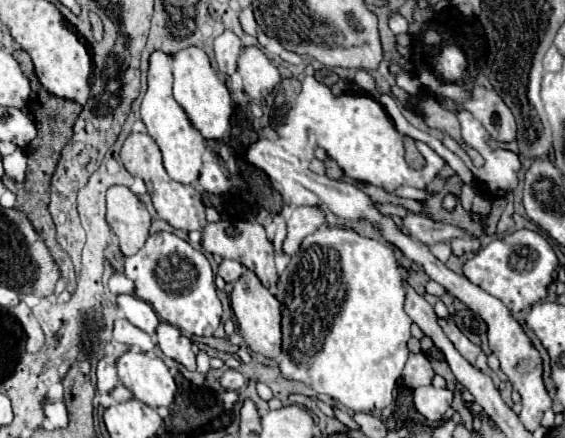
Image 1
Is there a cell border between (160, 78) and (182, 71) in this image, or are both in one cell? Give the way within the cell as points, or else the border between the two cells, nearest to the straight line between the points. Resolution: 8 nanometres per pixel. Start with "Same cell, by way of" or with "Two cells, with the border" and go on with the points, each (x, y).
Two cells, with the border (172, 55), (173, 96), (177, 104), (187, 114), (189, 122), (193, 124), (195, 130), (198, 130), (206, 141)

